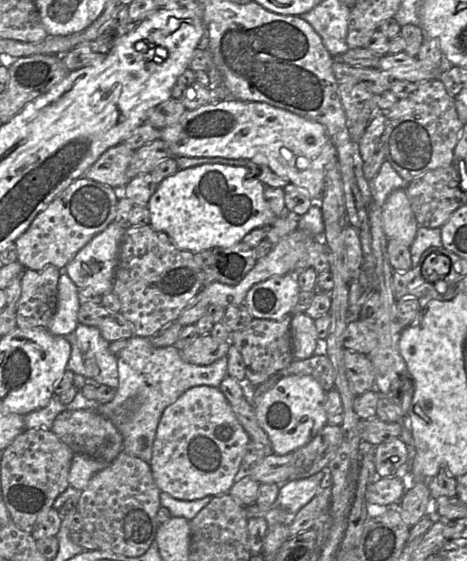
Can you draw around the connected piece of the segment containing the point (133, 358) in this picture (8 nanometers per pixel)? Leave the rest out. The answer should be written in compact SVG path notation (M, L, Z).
M133 336L125 345L126 347L117 355L119 384L116 395L112 401L100 404L97 411L111 420L116 408L131 398L136 399L139 404L137 412L118 428L123 436L122 451L150 464L153 442L164 410L194 386L220 387L228 375L228 357L223 356L210 365L195 365L186 362L181 351L174 345L155 347L147 337Z

